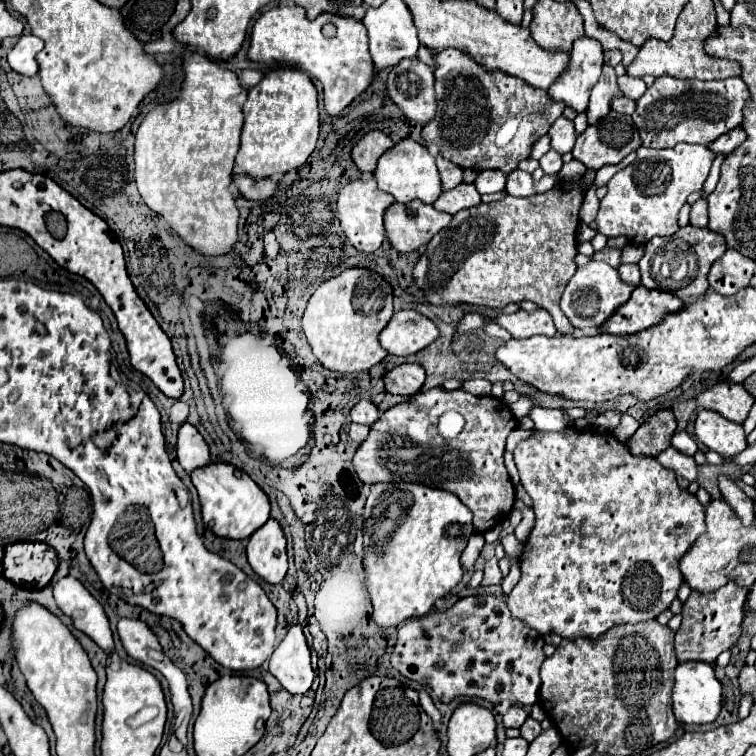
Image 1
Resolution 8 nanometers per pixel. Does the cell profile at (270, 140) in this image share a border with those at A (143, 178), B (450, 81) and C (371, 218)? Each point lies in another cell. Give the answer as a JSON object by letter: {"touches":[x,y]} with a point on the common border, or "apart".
{"A":{"touches":[240,132]},"B":"apart","C":"apart"}

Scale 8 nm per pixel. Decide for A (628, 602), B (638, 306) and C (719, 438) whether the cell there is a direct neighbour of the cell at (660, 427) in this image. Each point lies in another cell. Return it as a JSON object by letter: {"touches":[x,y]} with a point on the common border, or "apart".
{"A":{"touches":[636,454]},"B":"apart","C":"apart"}

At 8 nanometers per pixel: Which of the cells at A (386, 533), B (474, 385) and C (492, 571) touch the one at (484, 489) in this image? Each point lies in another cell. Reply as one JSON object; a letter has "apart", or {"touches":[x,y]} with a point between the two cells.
{"A":{"touches":[437,488]},"B":{"touches":[473,393]},"C":"apart"}

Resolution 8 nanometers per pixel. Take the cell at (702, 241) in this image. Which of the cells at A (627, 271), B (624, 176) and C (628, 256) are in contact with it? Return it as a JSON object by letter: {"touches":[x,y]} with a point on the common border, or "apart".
{"A":{"touches":[639,272]},"B":{"touches":[661,237]},"C":{"touches":[641,255]}}

